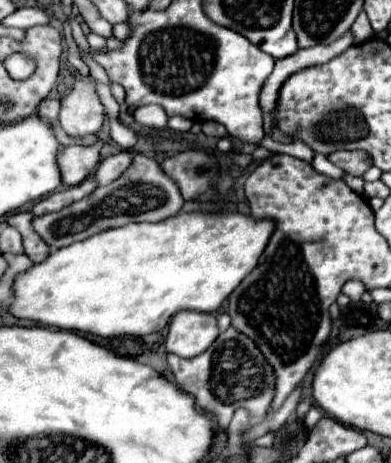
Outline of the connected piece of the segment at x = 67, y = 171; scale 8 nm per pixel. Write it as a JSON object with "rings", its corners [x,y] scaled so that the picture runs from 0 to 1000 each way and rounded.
{"rings":[[[182,313],[166,317],[151,330],[151,365],[156,365],[156,382],[161,382],[161,400],[202,400],[212,387],[223,387],[248,352],[253,352],[253,313]]]}

